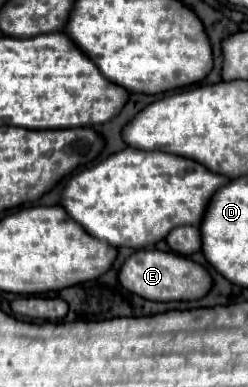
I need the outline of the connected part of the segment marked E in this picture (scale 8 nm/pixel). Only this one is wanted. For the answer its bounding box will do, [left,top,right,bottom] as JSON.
[119,250,213,302]

